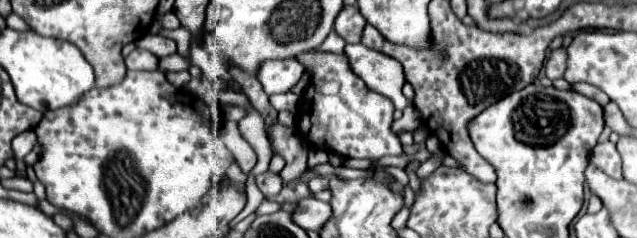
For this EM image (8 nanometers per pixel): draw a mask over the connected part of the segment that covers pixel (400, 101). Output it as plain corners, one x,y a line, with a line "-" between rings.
346,44
344,52
350,58
352,70
366,82
370,90
390,98
396,110
404,110
408,106
408,100
402,94
402,86
406,82
404,68
398,60
370,50
364,44

